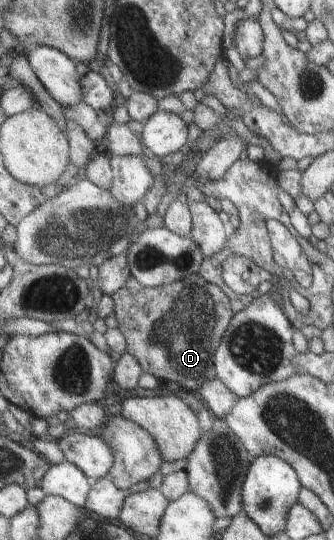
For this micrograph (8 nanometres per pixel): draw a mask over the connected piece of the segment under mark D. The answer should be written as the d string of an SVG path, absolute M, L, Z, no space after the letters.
M191 274L170 284L146 288L129 276L111 295L117 329L126 341L126 351L139 363L142 373L151 374L159 383L175 381L193 391L205 380L215 379L212 357L229 323L229 297L217 285Z

